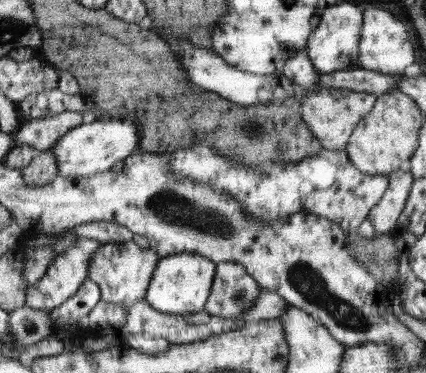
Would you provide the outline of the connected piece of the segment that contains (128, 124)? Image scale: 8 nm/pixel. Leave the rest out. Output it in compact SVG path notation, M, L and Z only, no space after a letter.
M104 116L102 119L70 129L66 136L51 148L51 152L56 157L58 175L79 178L109 171L119 161L125 161L127 156L141 153L139 143L141 143L141 136L134 121Z

